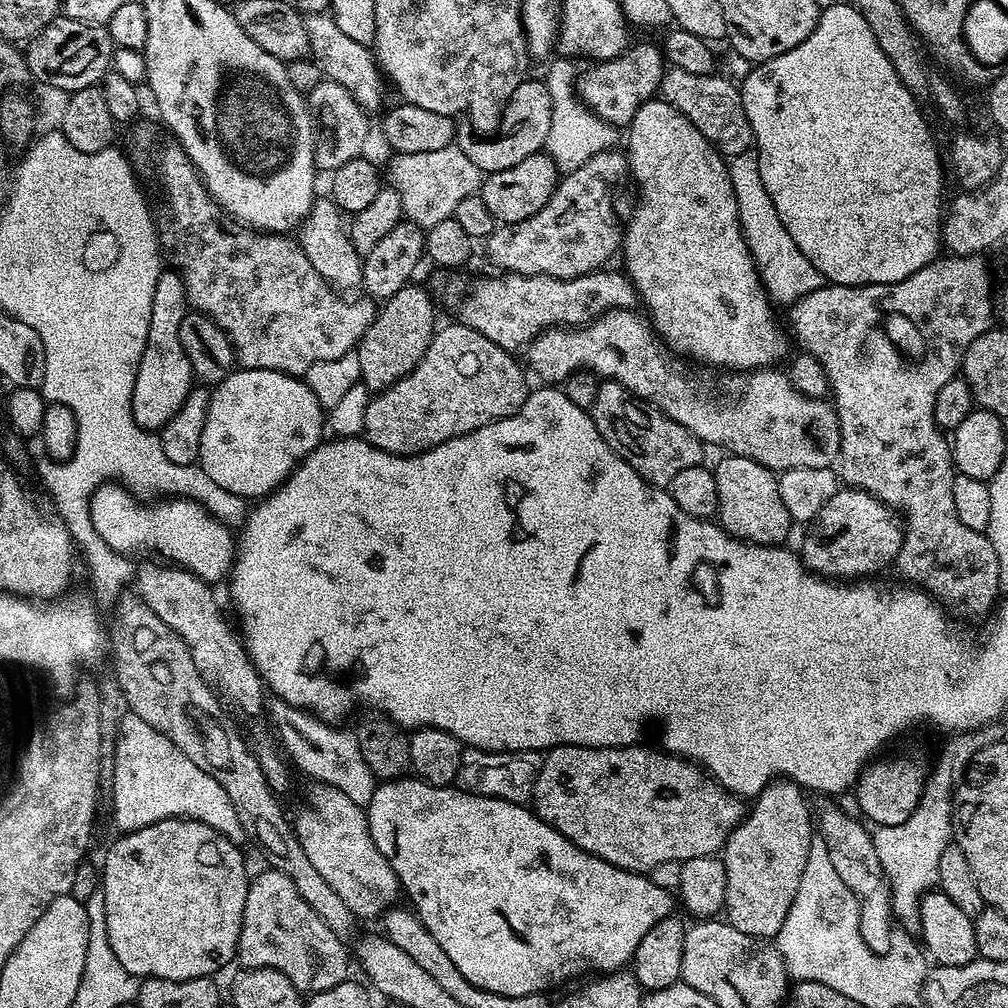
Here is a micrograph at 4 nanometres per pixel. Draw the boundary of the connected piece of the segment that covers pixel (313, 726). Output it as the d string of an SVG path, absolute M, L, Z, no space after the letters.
M275 698L267 701L266 712L267 715L272 715L272 720L276 723L276 732L280 735L279 743L287 757L294 764L296 762L297 769L300 767L306 775L313 776L313 781L342 790L342 794L346 794L346 798L350 798L350 802L355 804L366 806L370 798L374 798L378 781L366 766L362 750L358 750L358 742L349 729L347 732L346 729L340 728L344 726L319 720L306 708L295 708L286 701Z

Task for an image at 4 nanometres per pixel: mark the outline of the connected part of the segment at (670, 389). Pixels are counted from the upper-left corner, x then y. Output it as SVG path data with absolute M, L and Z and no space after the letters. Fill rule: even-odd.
M615 308L583 326L553 326L544 329L526 348L527 367L530 372L532 367L533 372L531 375L536 375L540 379L537 381L548 386L563 385L570 374L585 370L604 380L616 380L639 400L653 404L659 412L686 426L686 430L694 433L705 445L713 444L716 448L724 448L720 450L727 450L731 455L757 460L764 468L770 468L777 474L800 467L831 468L839 461L840 420L836 417L835 407L827 399L815 400L794 391L787 375L775 367L758 368L743 374L720 374L716 381L704 380L699 367L683 368L680 365L683 363L656 335L651 323L643 315L640 317L636 314L632 310Z

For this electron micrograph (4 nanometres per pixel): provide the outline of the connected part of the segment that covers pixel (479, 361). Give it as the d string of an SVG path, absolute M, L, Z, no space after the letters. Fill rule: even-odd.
M453 322L443 328L433 335L426 354L409 376L371 397L362 436L375 448L416 456L450 438L510 418L526 402L529 377L513 353L465 324Z

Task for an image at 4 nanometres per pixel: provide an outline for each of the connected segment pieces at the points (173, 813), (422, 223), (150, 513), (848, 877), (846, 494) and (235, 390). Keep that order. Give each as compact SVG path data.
M124 714L120 720L120 737L116 740L116 761L112 764L112 820L120 827L121 833L137 832L139 828L150 826L154 822L162 822L170 818L184 817L185 820L200 820L205 823L212 820L212 812L220 812L224 808L227 796L216 796L216 788L220 783L211 772L204 772L186 754L182 754L154 726L142 722L142 718Z
M458 147L429 150L427 154L402 154L398 152L391 158L393 160L388 164L388 172L386 168L387 183L398 194L398 198L402 198L402 210L405 217L422 229L427 230L430 226L438 226L438 222L453 219L458 210L458 202L462 202L462 198L467 196L475 196L480 191L482 183L480 168L474 166L474 162L470 162L470 158L466 158L466 154L462 154L462 150Z
M105 482L94 490L90 502L90 518L94 522L94 530L98 530L98 534L102 534L102 538L105 539L106 546L110 546L119 555L137 558L136 556L153 552L154 555L161 556L156 558L169 565L187 568L199 580L206 581L210 586L215 585L215 580L223 581L231 573L236 559L237 541L234 539L233 529L217 520L196 500L160 498L155 502L141 502L123 484Z
M824 808L818 812L818 835L826 842L826 850L830 854L830 862L834 862L834 870L838 870L838 878L846 882L860 904L862 942L866 942L875 956L884 956L890 950L894 935L892 891L882 864L878 862L878 850L874 850L872 832L864 829L854 817L847 816L842 809Z
M847 486L841 487L838 492L834 494L832 498L820 510L810 521L810 529L804 536L804 541L801 542L800 548L798 547L798 555L801 560L804 561L808 571L815 572L817 576L823 576L825 578L831 578L837 582L852 582L857 578L872 578L875 577L875 572L880 572L884 567L895 565L896 555L898 550L902 548L902 542L904 541L904 526L901 517L894 511L893 508L888 508L878 498L874 498L870 493L862 491L860 488L850 488Z
M240 368L229 371L227 376L219 384L211 389L208 397L208 409L206 410L206 426L202 426L202 446L200 447L199 466L215 484L222 486L222 489L245 498L263 498L271 494L286 477L294 471L310 453L313 452L326 436L326 409L314 398L314 390L305 384L299 376L288 376L285 372L275 372L274 370L258 370L257 368Z

